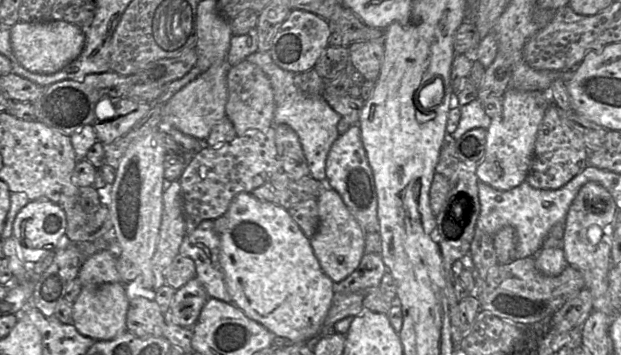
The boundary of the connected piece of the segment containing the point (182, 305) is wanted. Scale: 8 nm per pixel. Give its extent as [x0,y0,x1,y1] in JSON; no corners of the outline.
[164,279,208,328]

